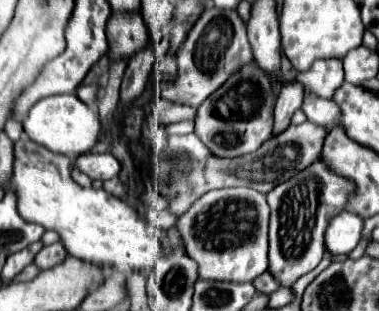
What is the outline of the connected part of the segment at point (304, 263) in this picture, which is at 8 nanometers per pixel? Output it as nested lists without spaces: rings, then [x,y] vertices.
[[[319,157],[311,167],[267,193],[267,203],[271,207],[269,271],[283,287],[291,287],[301,275],[319,265],[325,255],[325,229],[329,221],[343,211],[345,199],[353,193],[353,183],[349,183],[349,179],[333,175],[323,165]]]

